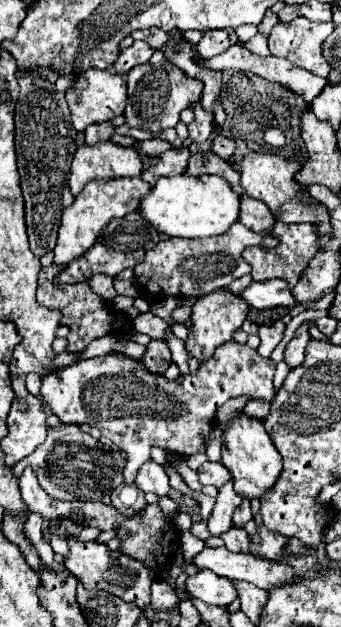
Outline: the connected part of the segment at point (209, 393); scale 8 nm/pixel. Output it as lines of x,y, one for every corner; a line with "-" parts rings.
228,341
220,345
214,355
200,365
196,375
186,375
178,377
176,381
168,381
166,377
156,377
148,375
144,371
144,365
136,359
130,357
118,357
114,353
102,355
102,357
92,357
92,359
82,359
76,361
62,371
54,371
42,379
40,393
46,401
46,405
52,409
52,413
62,421
62,423
74,423
74,425
90,425
98,427
102,437
118,445
128,453
126,457
126,467
124,467
124,481
134,483
136,471
140,469
142,463
150,459
150,449
158,445
160,449
166,449
170,453
188,457
192,453
204,451
206,449
206,437
212,431
212,423
216,417
216,409
226,403
228,399
240,397
240,395
250,395
252,399
266,399
271,402
275,396
274,386
274,365
270,359
264,359
258,355
258,351
250,349
248,345
240,345
236,341

